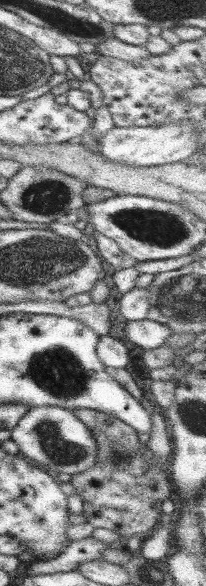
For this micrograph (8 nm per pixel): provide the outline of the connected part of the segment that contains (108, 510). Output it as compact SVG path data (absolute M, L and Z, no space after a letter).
M75 408L72 413L82 424L89 428L98 447L95 463L85 471L71 475L71 480L69 481L82 499L82 513L86 517L86 522L94 528L103 527L103 529L108 529L109 533L117 532L117 535L122 537L121 543L128 540L129 537L137 535L137 533L151 531L157 524L159 515L161 515L161 502L165 501L172 491L171 483L167 481L167 464L148 466L148 460L152 459L151 452L146 448L145 444L141 445L139 443L136 431L117 418L105 415L105 413L91 411L91 409Z

